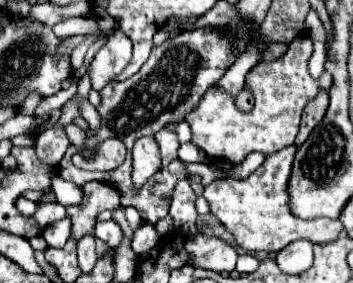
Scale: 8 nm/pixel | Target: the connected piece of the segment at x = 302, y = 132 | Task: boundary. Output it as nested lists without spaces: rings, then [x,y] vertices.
[[[319,91],[317,97],[313,97],[313,101],[309,101],[309,105],[305,107],[305,113],[303,113],[303,121],[301,121],[301,129],[299,129],[299,135],[295,139],[295,145],[303,145],[305,139],[309,137],[309,133],[319,125],[319,121],[325,117],[325,111],[327,111],[327,105],[329,105],[329,93],[327,91]]]

